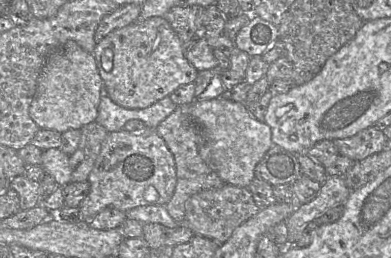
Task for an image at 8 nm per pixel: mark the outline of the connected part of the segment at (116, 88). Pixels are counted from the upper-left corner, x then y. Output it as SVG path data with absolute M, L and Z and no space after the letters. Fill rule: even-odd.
M152 17L145 21L135 21L123 28L115 29L99 41L93 51L99 75L114 103L126 109L144 109L169 96L182 85L194 83L198 71L188 62L183 53L183 42L164 17ZM105 50L113 54L113 68L106 71L102 66Z

